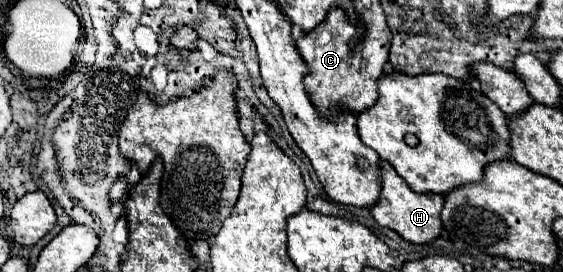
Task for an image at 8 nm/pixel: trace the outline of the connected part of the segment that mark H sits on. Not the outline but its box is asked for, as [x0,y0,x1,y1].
[372,162,444,244]

